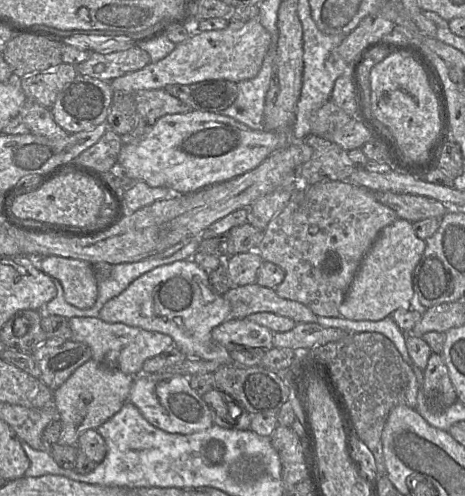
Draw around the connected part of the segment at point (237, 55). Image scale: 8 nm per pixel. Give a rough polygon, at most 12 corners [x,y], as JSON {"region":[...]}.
{"region":[[259,19],[195,31],[165,58],[110,82],[136,94],[260,71]]}

